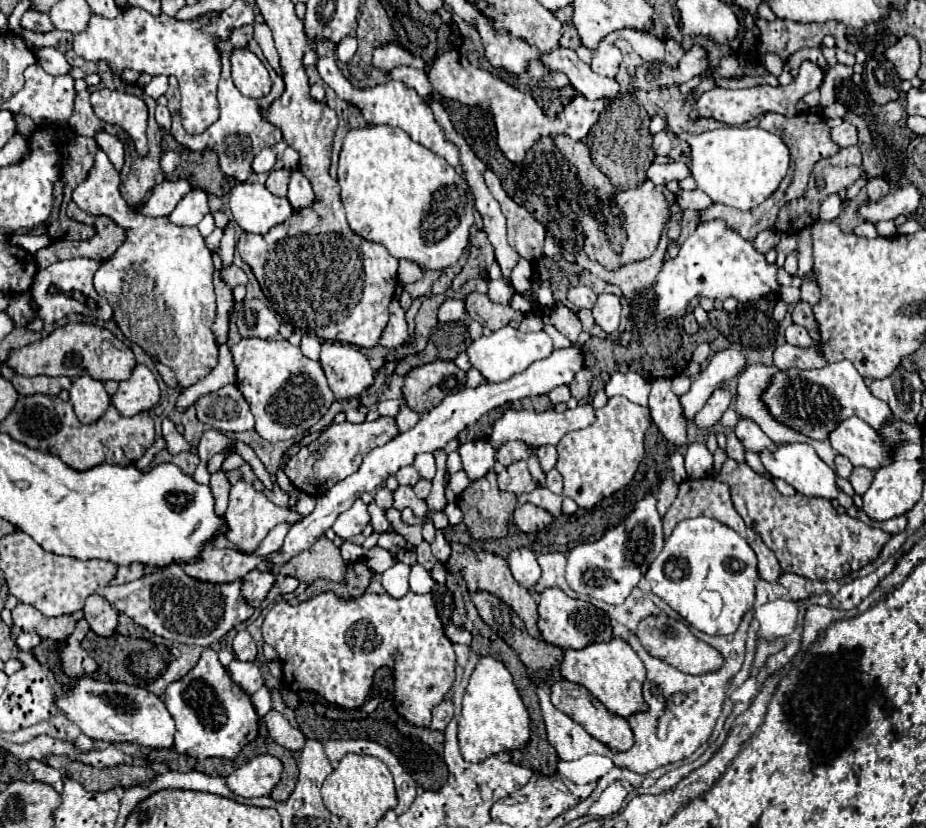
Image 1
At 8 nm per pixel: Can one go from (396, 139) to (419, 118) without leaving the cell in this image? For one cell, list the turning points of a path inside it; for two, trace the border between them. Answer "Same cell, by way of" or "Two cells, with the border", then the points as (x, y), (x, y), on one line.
Two cells, with the border (368, 126), (388, 125), (401, 128), (410, 135), (412, 140), (429, 148), (438, 156), (445, 158), (446, 162), (456, 171), (456, 174), (465, 179)

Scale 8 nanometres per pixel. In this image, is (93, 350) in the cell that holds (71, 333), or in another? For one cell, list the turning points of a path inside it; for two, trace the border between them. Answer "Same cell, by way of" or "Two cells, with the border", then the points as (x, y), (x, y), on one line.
Same cell, by way of (97, 333), (93, 345)

